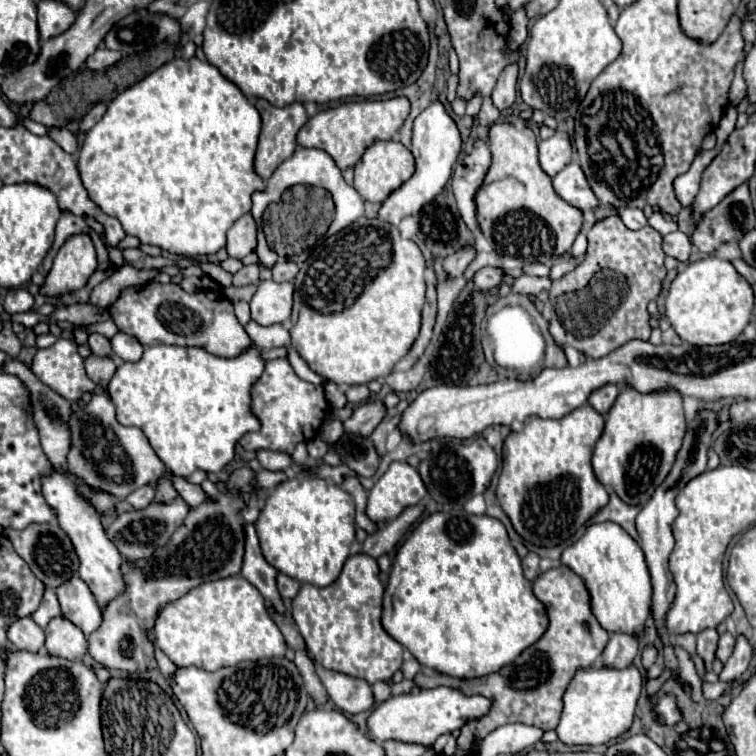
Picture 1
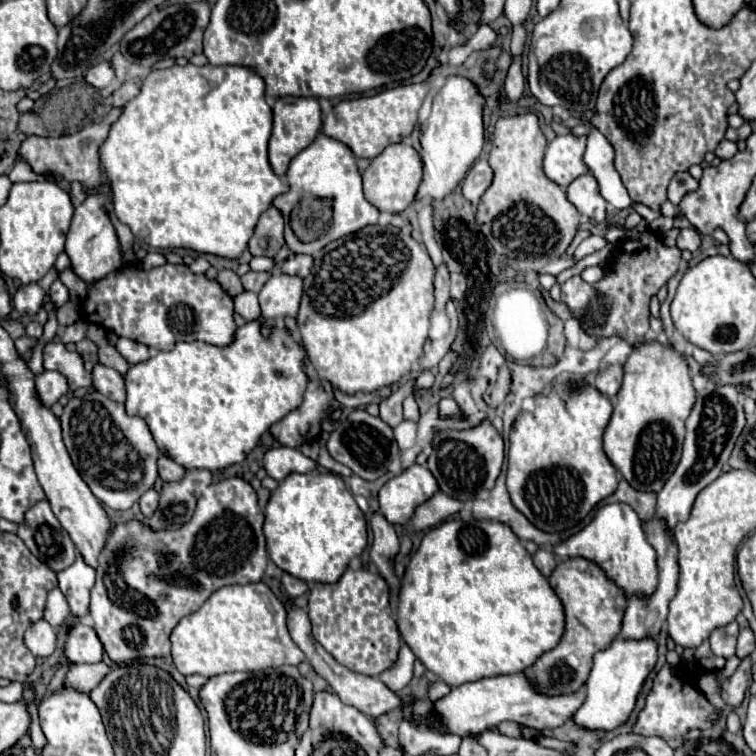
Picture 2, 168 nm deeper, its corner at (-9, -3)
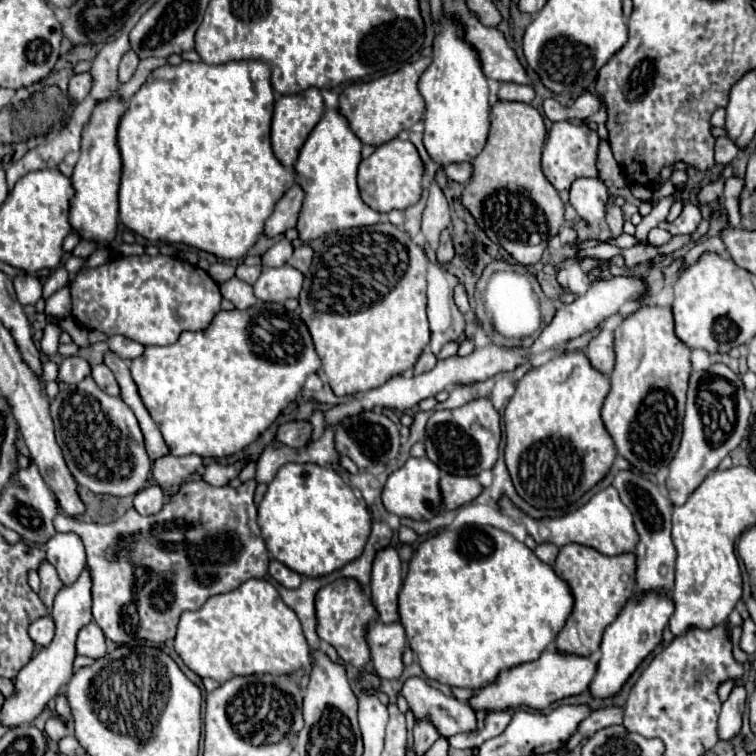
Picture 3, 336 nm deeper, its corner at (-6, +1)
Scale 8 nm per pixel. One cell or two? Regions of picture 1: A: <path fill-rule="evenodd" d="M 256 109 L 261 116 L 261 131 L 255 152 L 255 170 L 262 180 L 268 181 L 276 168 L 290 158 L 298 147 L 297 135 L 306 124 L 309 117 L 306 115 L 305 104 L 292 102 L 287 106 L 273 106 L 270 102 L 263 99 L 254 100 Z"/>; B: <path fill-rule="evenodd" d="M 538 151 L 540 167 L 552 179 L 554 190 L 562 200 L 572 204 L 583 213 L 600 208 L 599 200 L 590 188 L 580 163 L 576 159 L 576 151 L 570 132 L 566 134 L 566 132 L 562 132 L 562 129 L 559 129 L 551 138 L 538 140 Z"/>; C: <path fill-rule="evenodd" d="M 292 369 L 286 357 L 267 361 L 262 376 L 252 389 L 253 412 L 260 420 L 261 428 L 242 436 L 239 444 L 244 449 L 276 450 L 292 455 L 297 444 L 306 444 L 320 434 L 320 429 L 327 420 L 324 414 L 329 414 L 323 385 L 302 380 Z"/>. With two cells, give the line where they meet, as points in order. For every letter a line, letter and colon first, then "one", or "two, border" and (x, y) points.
A: one
B: two, border (575, 158), (563, 168), (552, 179)
C: one

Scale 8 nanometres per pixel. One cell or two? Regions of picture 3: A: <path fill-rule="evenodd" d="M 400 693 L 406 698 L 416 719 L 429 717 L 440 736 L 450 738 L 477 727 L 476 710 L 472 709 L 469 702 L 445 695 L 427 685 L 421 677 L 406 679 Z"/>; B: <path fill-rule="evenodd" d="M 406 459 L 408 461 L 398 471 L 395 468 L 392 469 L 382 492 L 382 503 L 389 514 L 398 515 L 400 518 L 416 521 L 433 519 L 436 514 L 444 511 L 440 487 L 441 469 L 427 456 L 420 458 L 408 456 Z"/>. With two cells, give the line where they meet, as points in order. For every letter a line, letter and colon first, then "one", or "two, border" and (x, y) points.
A: one
B: one

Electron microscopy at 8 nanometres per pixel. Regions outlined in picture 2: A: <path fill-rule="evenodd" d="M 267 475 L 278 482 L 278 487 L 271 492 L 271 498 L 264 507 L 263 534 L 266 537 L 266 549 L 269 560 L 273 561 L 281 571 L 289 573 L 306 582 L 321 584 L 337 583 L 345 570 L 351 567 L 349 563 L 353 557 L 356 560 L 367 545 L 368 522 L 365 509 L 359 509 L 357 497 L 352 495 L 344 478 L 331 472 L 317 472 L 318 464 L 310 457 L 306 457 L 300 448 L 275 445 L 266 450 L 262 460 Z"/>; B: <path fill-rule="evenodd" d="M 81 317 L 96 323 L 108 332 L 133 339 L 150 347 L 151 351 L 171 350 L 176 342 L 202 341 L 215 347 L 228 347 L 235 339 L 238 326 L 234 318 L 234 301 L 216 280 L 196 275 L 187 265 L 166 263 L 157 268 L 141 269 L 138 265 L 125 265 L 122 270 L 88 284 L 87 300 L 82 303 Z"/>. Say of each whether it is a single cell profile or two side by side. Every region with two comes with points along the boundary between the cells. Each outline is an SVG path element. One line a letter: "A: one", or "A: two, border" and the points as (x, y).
A: two, border (315, 470), (301, 473), (292, 472), (278, 483)
B: one

